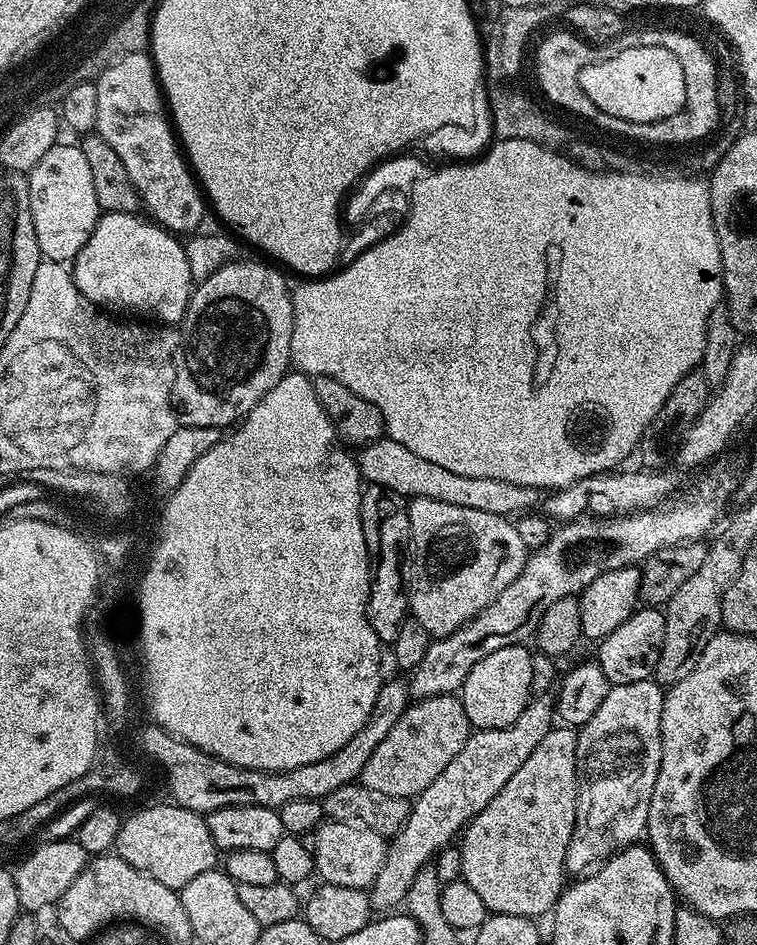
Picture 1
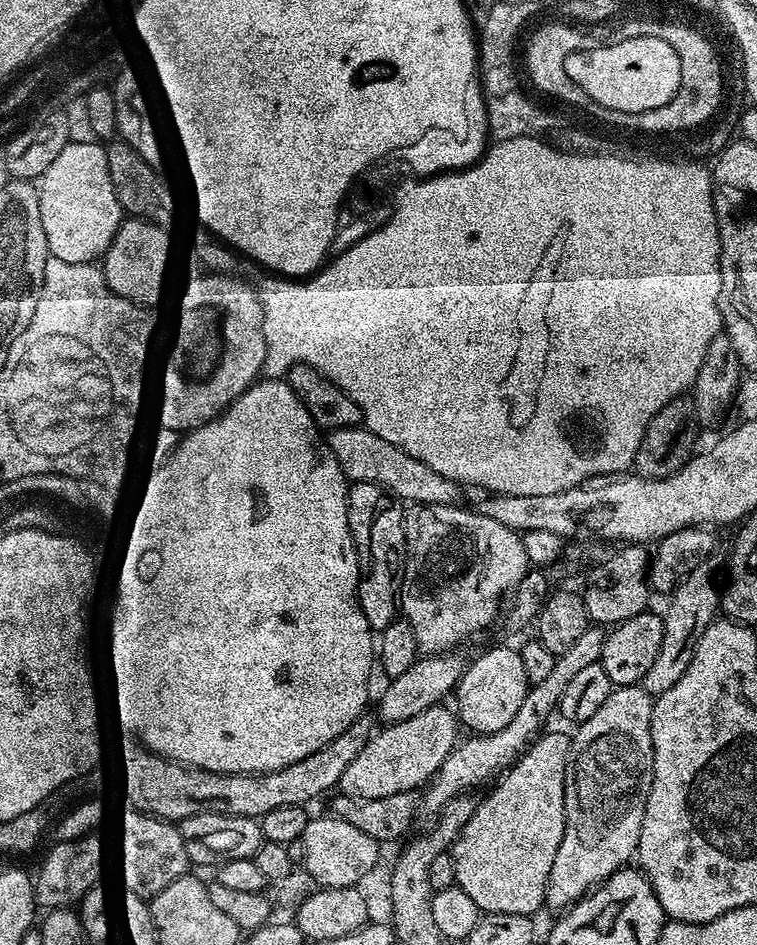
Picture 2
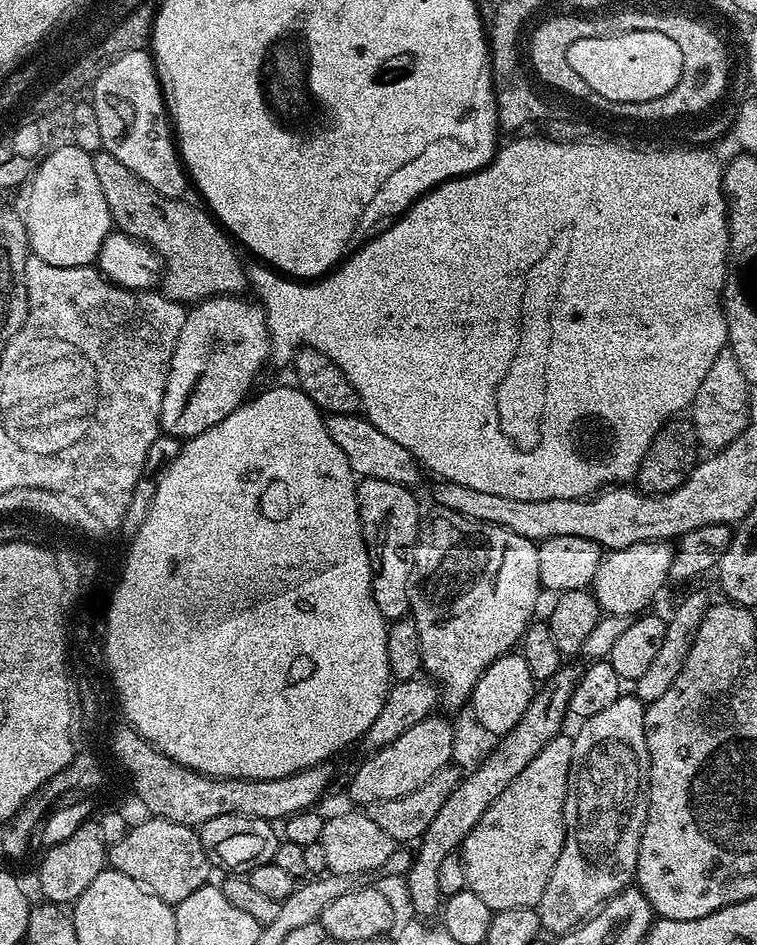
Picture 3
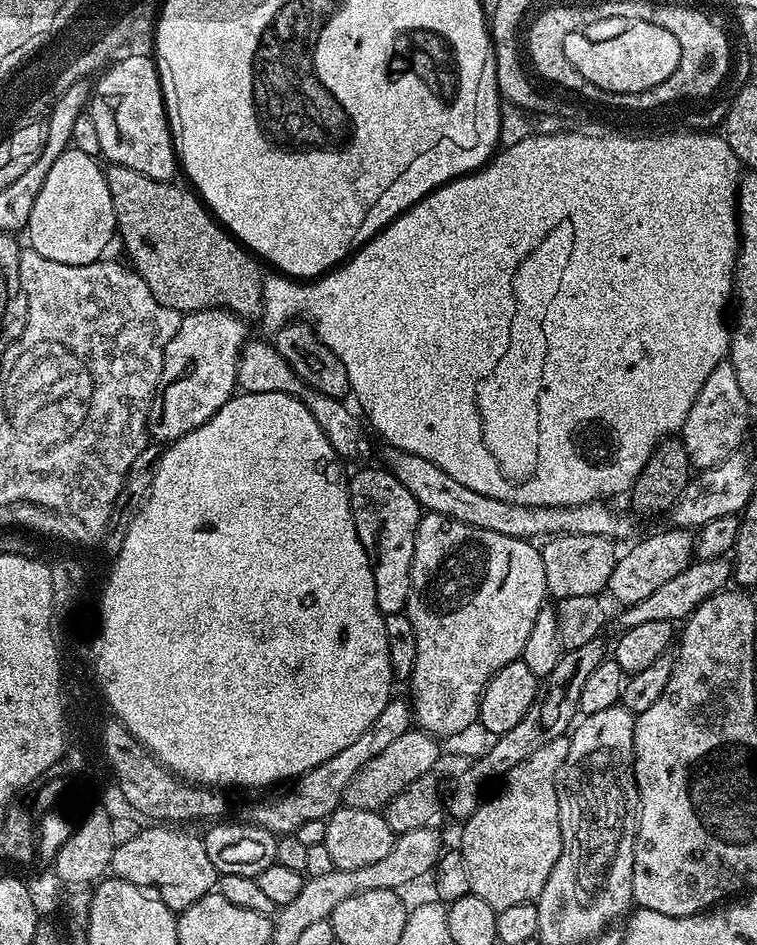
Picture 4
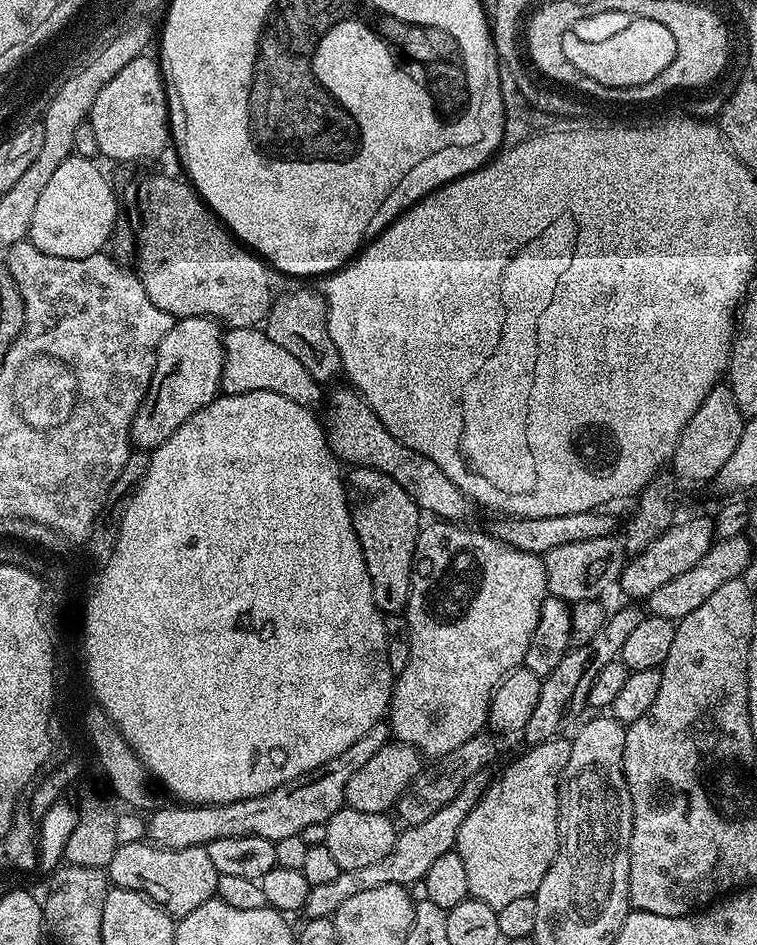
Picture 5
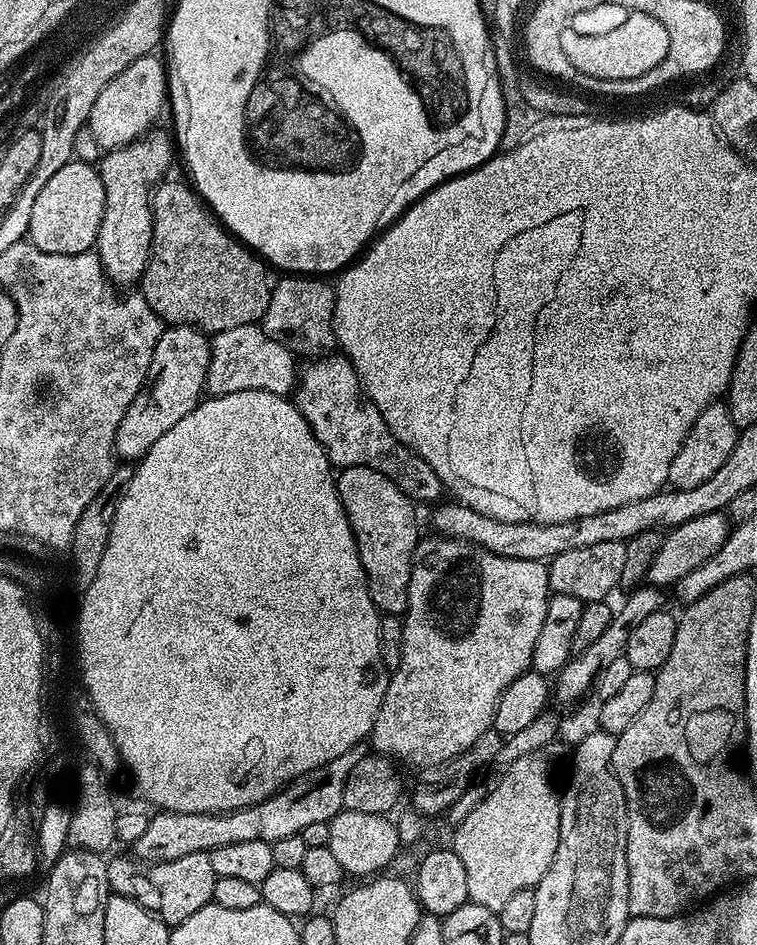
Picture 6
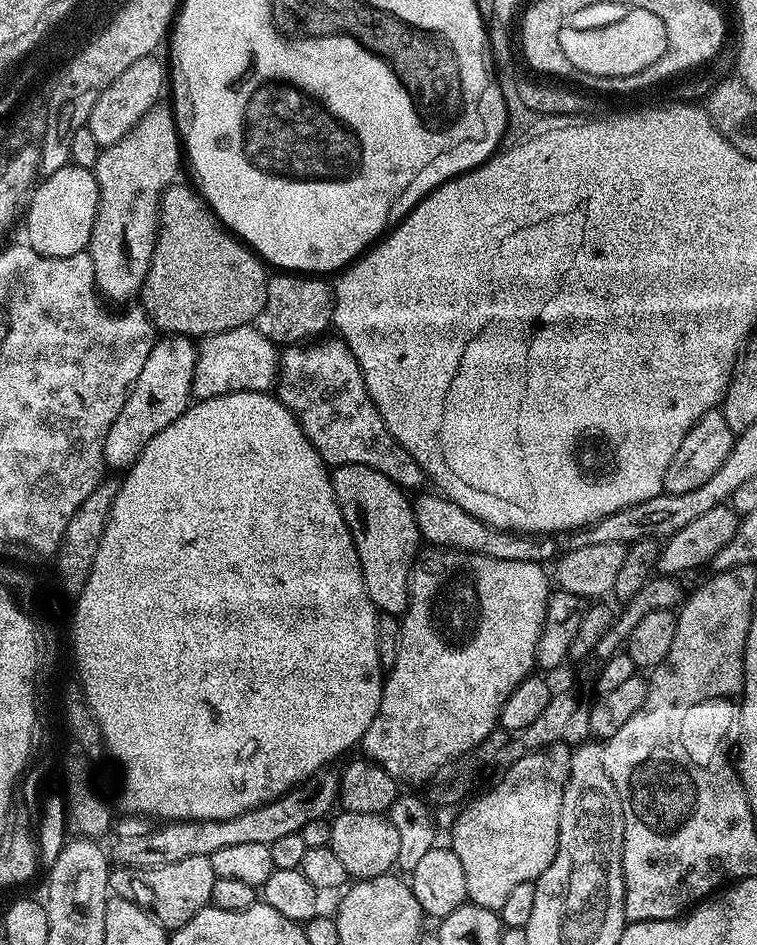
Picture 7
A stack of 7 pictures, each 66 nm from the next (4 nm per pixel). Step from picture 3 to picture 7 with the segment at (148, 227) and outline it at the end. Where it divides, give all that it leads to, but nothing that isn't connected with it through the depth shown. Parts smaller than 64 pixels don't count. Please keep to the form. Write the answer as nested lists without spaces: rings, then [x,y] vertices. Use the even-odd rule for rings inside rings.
[[[183,182],[171,184],[160,199],[156,245],[138,300],[144,313],[161,333],[203,338],[213,336],[215,332],[225,332],[243,324],[252,324],[256,315],[266,306],[269,273],[264,272],[265,261],[224,227],[203,195],[195,187],[192,188],[187,188]]]

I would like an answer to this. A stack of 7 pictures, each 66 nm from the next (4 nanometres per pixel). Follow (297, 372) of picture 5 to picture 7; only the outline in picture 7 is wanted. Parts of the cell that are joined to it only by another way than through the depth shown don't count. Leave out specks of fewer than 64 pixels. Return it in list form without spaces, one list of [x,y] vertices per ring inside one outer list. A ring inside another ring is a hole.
[[[252,324],[203,337],[196,349],[192,396],[212,400],[228,392],[268,392],[278,380],[278,348]]]

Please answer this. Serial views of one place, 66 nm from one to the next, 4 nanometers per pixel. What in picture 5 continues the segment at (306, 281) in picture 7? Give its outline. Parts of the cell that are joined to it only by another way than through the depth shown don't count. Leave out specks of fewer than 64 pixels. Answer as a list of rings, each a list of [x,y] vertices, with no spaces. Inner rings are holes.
[[[296,288],[293,292],[282,293],[281,296],[279,293],[272,303],[267,320],[262,325],[262,331],[268,335],[270,342],[278,342],[278,346],[282,346],[282,350],[294,354],[294,358],[298,358],[298,362],[302,362],[302,366],[306,366],[306,370],[310,370],[314,379],[327,382],[327,380],[334,379],[336,375],[338,377],[341,375],[340,355],[328,333],[328,307],[323,295],[317,289],[315,292],[312,288]]]

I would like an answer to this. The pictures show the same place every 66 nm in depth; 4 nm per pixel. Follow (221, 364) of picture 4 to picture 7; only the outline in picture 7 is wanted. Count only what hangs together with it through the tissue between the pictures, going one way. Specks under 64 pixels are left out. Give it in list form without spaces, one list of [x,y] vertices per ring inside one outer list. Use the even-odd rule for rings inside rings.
[[[164,334],[157,339],[150,350],[150,358],[146,358],[146,366],[142,366],[142,374],[134,382],[128,392],[126,406],[122,406],[122,414],[114,418],[114,426],[106,434],[104,443],[104,462],[109,469],[127,470],[142,454],[142,450],[174,418],[178,418],[189,406],[192,396],[192,374],[196,365],[197,345],[189,337]]]

